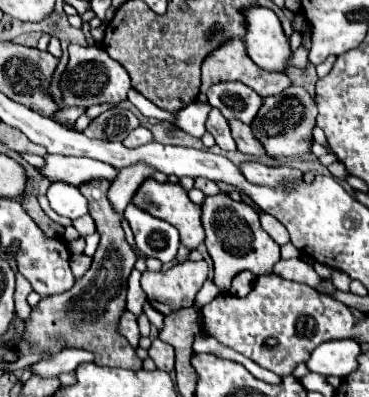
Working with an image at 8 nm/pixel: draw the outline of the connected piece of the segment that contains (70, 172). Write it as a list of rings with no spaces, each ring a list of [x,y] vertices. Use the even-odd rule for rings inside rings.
[[[45,155],[45,161],[47,165],[41,169],[41,173],[49,181],[69,181],[71,185],[83,185],[87,181],[97,181],[97,179],[115,181],[119,175],[119,169],[115,169],[113,165],[89,157]]]

